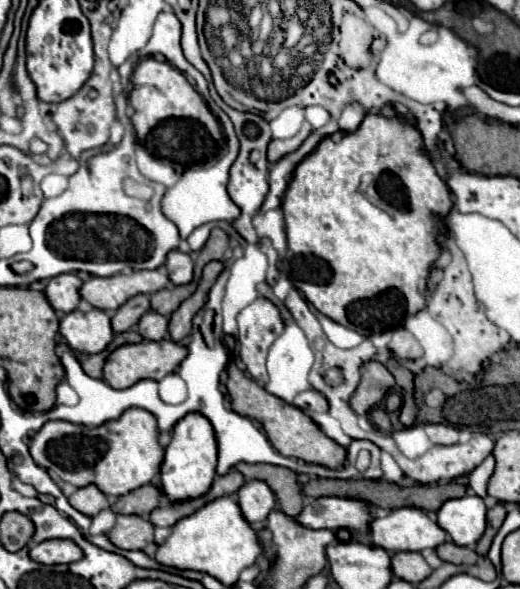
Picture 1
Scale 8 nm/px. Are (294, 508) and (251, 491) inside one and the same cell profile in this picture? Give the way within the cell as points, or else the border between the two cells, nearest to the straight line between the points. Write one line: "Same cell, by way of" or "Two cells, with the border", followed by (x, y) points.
Two cells, with the border (246, 481), (262, 480), (265, 484), (267, 484), (267, 486), (272, 490), (272, 495), (275, 495), (277, 508)

